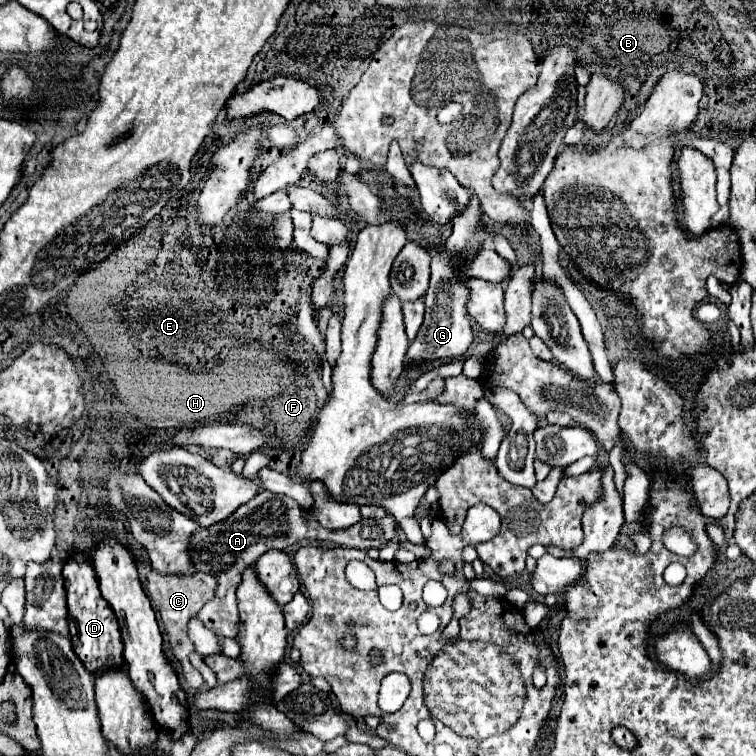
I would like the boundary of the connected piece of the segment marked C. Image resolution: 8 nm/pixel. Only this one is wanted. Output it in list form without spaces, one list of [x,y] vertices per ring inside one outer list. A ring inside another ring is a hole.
[[[150,572],[148,580],[146,580],[146,590],[150,594],[150,602],[158,610],[160,620],[164,622],[168,644],[174,652],[176,662],[180,664],[180,676],[190,688],[202,688],[204,680],[202,680],[202,674],[188,662],[188,654],[194,652],[194,644],[188,638],[188,622],[194,616],[198,616],[198,612],[202,610],[202,606],[206,602],[210,602],[214,598],[216,586],[218,586],[216,578],[212,574],[206,574],[206,572],[196,572],[194,576],[182,576],[182,578],[180,576],[160,574],[160,572]]]

